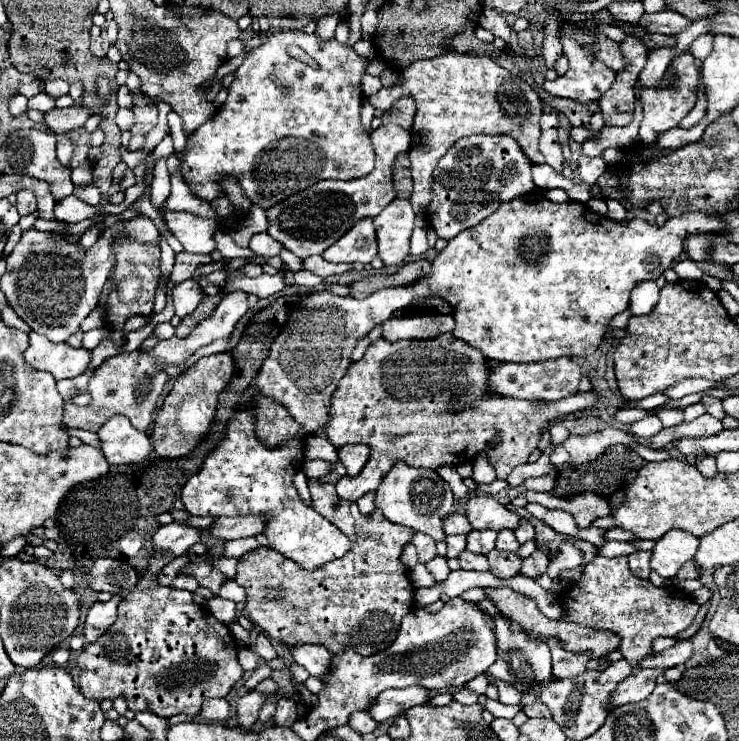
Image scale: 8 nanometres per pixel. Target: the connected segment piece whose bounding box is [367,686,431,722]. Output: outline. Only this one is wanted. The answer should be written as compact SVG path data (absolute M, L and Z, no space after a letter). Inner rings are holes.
M409 686L403 690L385 690L383 694L379 694L377 702L367 710L375 720L383 722L387 718L399 716L405 710L417 706L417 704L425 704L431 698L431 692L427 692L421 686Z

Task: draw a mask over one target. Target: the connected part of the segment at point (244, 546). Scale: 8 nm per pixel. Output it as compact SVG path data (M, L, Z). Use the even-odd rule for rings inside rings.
M243 538L243 540L229 540L223 546L223 556L227 558L241 558L243 554L259 548L259 542L255 538Z

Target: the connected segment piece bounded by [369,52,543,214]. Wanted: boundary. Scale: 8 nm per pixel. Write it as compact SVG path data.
M449 52L439 58L413 62L403 74L399 74L397 86L381 88L377 94L371 94L369 104L387 112L389 104L403 96L413 96L417 102L413 144L409 152L411 176L415 184L409 202L417 214L423 214L431 198L433 168L463 136L507 134L521 146L531 164L543 164L543 154L537 148L541 136L539 118L543 114L543 104L537 92L527 86L527 82L521 82L519 76L501 68L487 56Z

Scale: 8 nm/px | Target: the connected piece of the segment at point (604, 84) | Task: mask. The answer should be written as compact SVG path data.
M563 34L561 46L569 58L569 70L555 82L545 80L543 88L559 98L571 98L577 102L595 102L605 90L611 88L615 72L593 56L593 50L585 48L577 38Z

